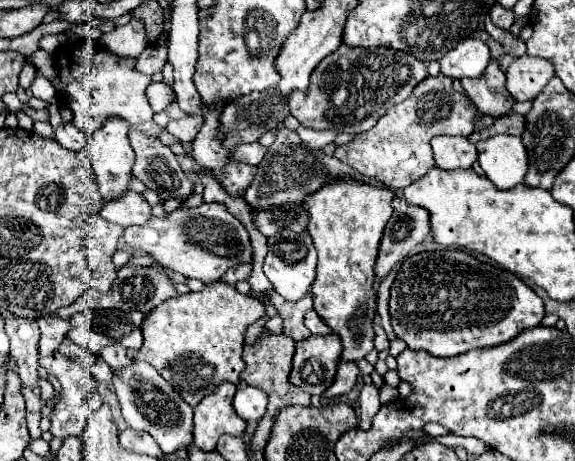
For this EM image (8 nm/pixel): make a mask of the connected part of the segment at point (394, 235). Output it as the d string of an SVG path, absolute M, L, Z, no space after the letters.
M396 196L392 200L392 208L394 208L394 214L384 228L384 236L382 236L376 266L374 266L378 280L386 278L392 266L408 258L410 250L416 244L424 242L430 234L428 212L424 208L408 206L408 202L404 202L402 196Z

